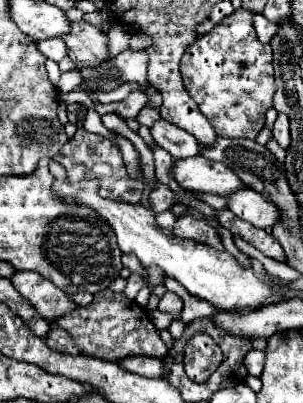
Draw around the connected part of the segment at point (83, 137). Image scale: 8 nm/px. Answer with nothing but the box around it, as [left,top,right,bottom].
[55,128,145,204]

